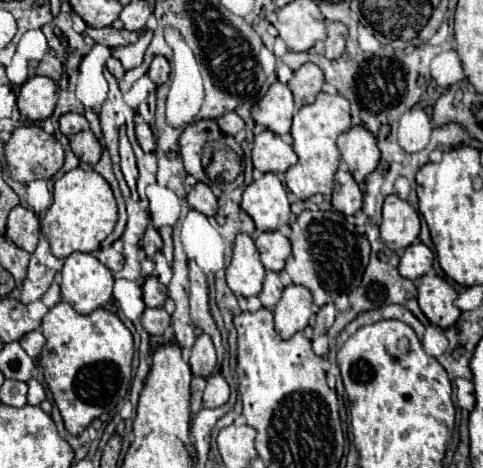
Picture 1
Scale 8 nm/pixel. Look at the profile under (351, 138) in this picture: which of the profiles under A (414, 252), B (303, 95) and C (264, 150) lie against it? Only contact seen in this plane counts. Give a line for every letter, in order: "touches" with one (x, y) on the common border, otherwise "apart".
A: apart
B: apart
C: apart

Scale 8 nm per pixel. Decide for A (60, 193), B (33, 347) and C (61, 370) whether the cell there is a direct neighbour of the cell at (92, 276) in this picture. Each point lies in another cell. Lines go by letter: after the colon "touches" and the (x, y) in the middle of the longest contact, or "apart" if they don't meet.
A: touches (79, 251)
B: apart
C: touches (79, 312)

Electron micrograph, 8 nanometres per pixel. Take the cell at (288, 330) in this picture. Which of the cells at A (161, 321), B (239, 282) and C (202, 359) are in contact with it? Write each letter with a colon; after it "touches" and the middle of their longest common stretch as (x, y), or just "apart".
A: apart
B: apart
C: apart

